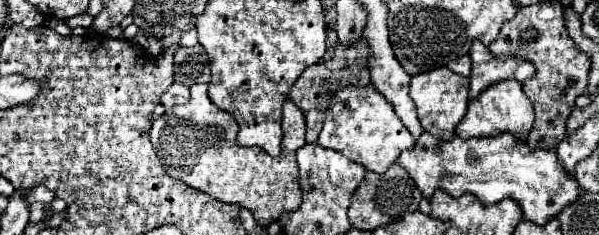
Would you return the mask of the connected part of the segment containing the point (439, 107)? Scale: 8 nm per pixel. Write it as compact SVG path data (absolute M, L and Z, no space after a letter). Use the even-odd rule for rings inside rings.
M446 66L414 74L410 82L410 98L418 108L418 118L422 128L432 136L436 136L438 140L448 140L450 136L454 136L454 126L458 124L458 120L462 120L468 108L468 78L458 76Z

